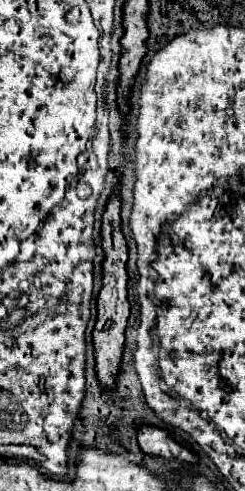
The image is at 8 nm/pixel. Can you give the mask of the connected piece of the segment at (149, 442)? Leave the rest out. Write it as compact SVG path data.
M142 426L138 432L138 444L144 454L154 458L176 458L186 464L198 464L198 456L190 452L186 446L180 446L180 442L166 430L154 428L154 426Z

